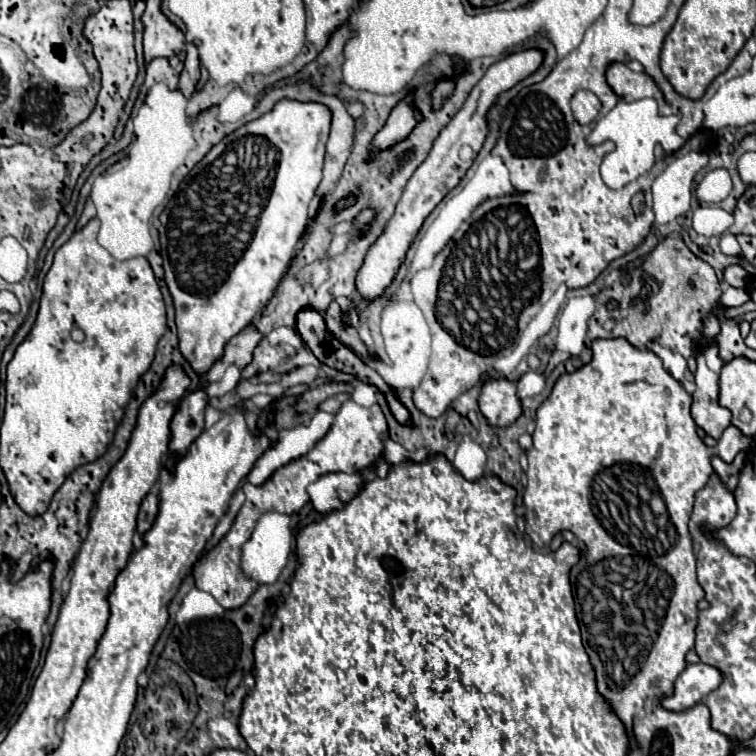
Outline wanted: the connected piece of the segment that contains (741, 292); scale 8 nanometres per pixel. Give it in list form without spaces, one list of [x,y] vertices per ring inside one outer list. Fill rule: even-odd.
[[[727,287],[725,293],[723,293],[723,297],[721,297],[721,303],[723,303],[725,307],[731,307],[733,303],[747,303],[749,299],[751,299],[751,297],[749,297],[749,293],[747,293],[745,289]]]

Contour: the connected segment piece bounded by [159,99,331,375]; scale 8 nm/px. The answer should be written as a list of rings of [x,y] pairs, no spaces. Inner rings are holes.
[[[289,99],[279,101],[263,117],[221,139],[205,159],[191,169],[175,193],[177,197],[173,195],[159,215],[165,283],[175,305],[179,351],[197,375],[207,373],[211,365],[223,357],[229,339],[263,311],[287,271],[295,243],[309,219],[309,201],[321,181],[329,125],[331,113],[325,105]],[[263,139],[277,149],[277,155],[265,155],[265,147],[261,147]]]

